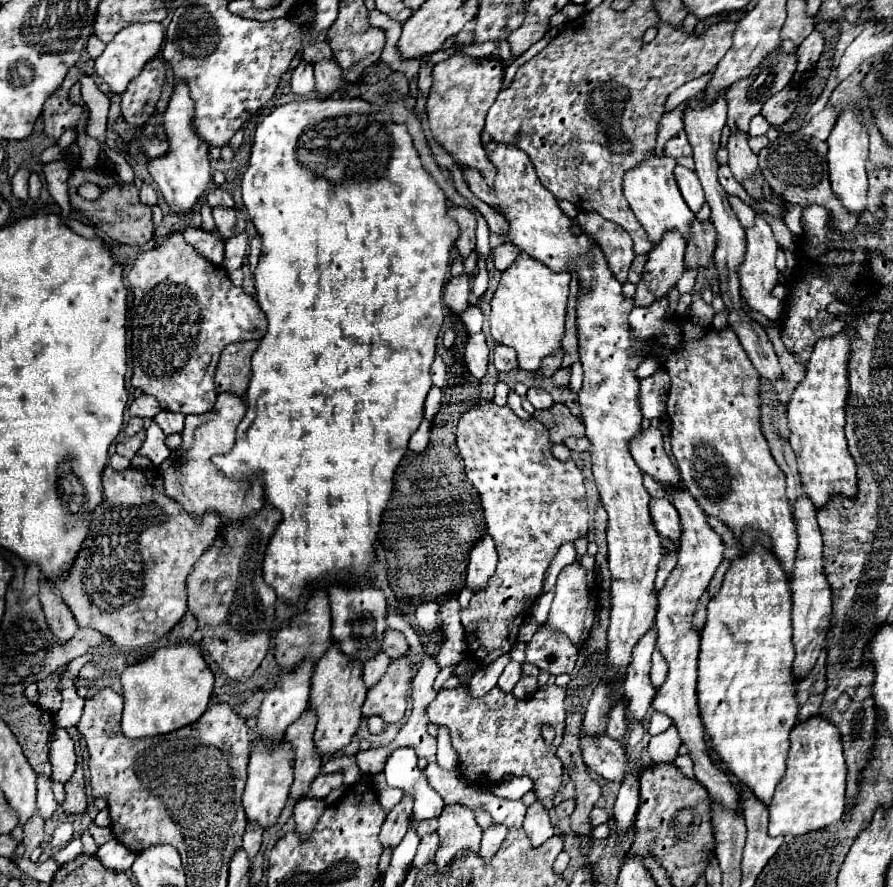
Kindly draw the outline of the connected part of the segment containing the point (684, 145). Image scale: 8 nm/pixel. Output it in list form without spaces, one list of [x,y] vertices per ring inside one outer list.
[[[680,131],[676,137],[672,137],[672,139],[666,143],[664,151],[666,151],[666,155],[676,157],[676,159],[682,157],[682,155],[692,155],[692,147],[690,147],[690,141],[686,139],[686,133]]]

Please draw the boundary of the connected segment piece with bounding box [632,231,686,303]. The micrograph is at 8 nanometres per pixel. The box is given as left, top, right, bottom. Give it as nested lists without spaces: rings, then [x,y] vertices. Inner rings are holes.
[[[668,231],[664,237],[662,237],[662,243],[658,243],[650,253],[648,253],[648,263],[646,263],[646,269],[644,269],[644,275],[638,283],[638,289],[636,289],[636,295],[632,297],[634,303],[652,303],[660,297],[666,297],[670,287],[678,283],[678,279],[682,277],[684,273],[684,249],[686,249],[686,241],[682,239],[682,235],[678,235],[678,231]]]

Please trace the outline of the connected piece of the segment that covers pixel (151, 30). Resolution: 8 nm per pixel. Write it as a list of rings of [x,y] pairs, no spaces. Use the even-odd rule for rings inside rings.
[[[134,23],[124,27],[104,49],[104,53],[96,59],[96,73],[110,85],[114,93],[122,93],[128,83],[142,71],[146,61],[158,55],[160,47],[164,43],[164,27],[162,23]]]

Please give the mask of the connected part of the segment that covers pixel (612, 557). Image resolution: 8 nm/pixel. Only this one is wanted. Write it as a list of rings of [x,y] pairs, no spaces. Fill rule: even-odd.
[[[490,145],[492,149],[488,151],[490,161],[496,167],[496,179],[492,185],[482,179],[480,171],[474,171],[470,167],[462,167],[462,175],[466,179],[466,185],[470,191],[484,201],[486,205],[494,207],[500,215],[506,217],[508,221],[508,239],[518,245],[522,251],[526,251],[530,257],[538,259],[540,263],[548,265],[554,271],[562,271],[570,267],[570,259],[576,261],[576,271],[580,277],[580,297],[576,305],[576,315],[578,315],[578,341],[580,341],[580,361],[584,367],[584,385],[582,391],[578,393],[580,397],[580,409],[582,409],[582,419],[586,425],[586,437],[592,443],[592,471],[594,471],[594,481],[600,491],[600,499],[608,511],[608,563],[610,563],[610,573],[612,573],[612,611],[610,611],[610,627],[608,627],[608,669],[606,675],[612,679],[612,687],[620,685],[620,675],[626,673],[626,667],[630,663],[630,653],[634,649],[634,643],[654,625],[654,611],[656,611],[656,595],[654,595],[654,579],[656,579],[656,569],[658,561],[662,557],[662,541],[660,535],[656,533],[652,525],[652,517],[648,511],[650,505],[650,495],[646,493],[642,485],[642,471],[636,465],[636,461],[630,455],[628,443],[632,437],[640,433],[640,423],[642,423],[642,413],[638,407],[638,387],[640,381],[634,375],[636,367],[644,361],[642,357],[648,351],[648,343],[636,341],[630,325],[628,325],[628,315],[634,307],[632,299],[626,299],[622,295],[622,285],[620,281],[610,273],[608,263],[598,247],[590,243],[588,235],[578,235],[574,237],[570,233],[572,219],[566,217],[554,195],[538,181],[536,171],[530,163],[530,159],[518,149],[510,151],[506,145]],[[590,285],[590,293],[584,293],[584,287]]]

